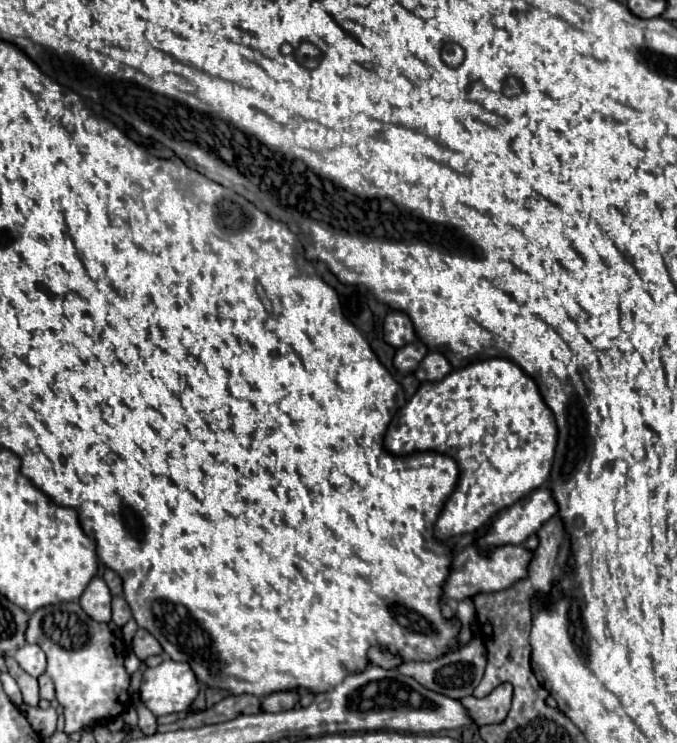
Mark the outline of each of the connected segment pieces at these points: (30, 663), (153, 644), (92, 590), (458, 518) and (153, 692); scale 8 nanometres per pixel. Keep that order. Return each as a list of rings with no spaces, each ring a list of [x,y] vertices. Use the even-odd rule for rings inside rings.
[[[23,645],[17,653],[15,653],[15,659],[17,659],[17,663],[19,663],[19,667],[23,669],[23,671],[27,671],[29,675],[33,675],[33,677],[39,677],[43,671],[45,671],[45,667],[47,667],[47,659],[45,659],[45,653],[43,653],[43,649],[39,647],[39,645]]]
[[[137,629],[133,637],[133,651],[141,661],[149,655],[163,655],[163,647],[159,645],[159,641],[145,629]]]
[[[93,577],[79,599],[83,611],[97,621],[111,621],[111,591],[101,577]]]
[[[483,359],[465,369],[451,371],[437,383],[423,383],[413,399],[391,419],[383,445],[397,457],[417,451],[433,451],[447,455],[457,463],[457,487],[445,501],[445,507],[435,523],[435,539],[447,541],[465,533],[475,533],[501,509],[547,483],[557,445],[557,425],[553,423],[553,413],[545,407],[535,381],[525,375],[521,367],[509,359]]]
[[[165,659],[143,675],[141,701],[157,717],[189,709],[197,693],[199,681],[185,661]]]

